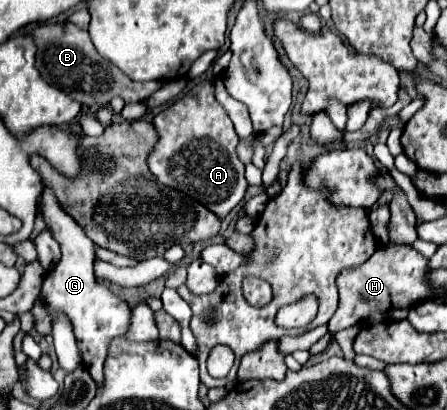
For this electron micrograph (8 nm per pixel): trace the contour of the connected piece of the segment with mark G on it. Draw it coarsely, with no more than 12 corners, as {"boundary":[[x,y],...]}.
{"boundary":[[45,188],[41,210],[61,246],[31,308],[71,322],[83,364],[103,386],[109,340],[131,308],[93,272],[95,244]]}

